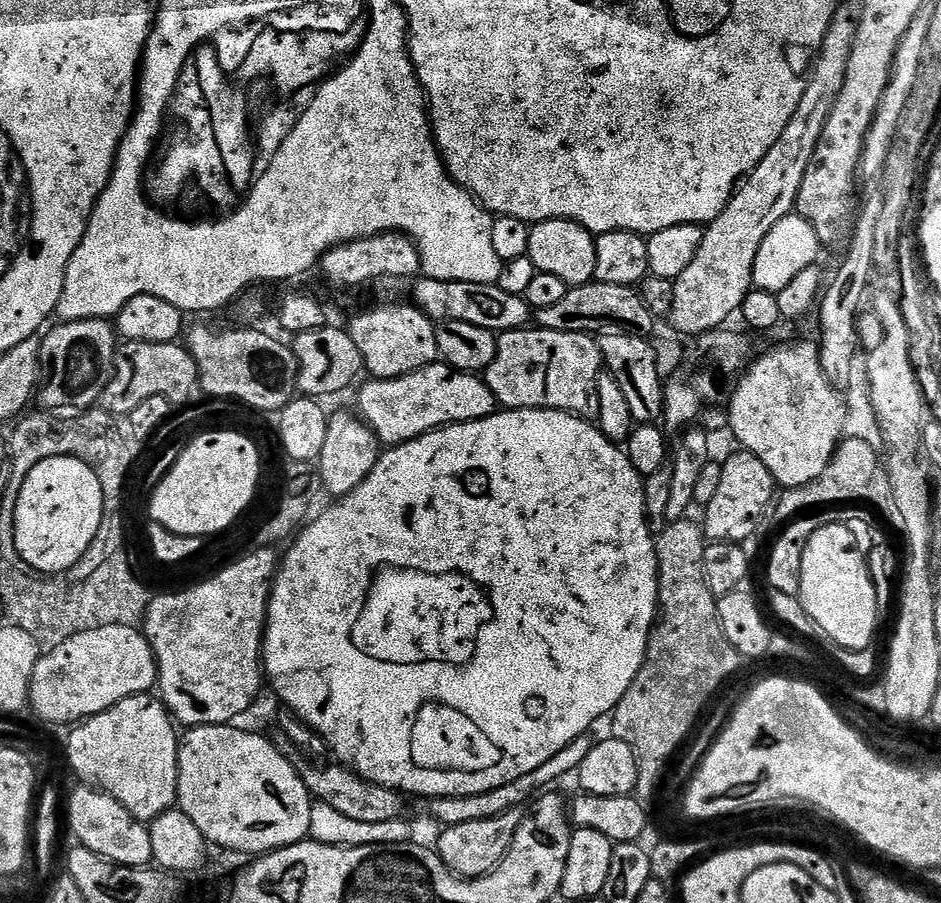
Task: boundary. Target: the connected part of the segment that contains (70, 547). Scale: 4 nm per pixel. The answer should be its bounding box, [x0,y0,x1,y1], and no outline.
[13,458,104,574]

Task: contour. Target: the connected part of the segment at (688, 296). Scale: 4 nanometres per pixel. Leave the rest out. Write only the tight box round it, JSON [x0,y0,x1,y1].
[670,6,857,338]

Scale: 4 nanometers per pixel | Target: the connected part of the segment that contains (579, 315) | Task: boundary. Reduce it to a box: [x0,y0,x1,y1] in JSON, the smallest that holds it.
[535,284,658,337]

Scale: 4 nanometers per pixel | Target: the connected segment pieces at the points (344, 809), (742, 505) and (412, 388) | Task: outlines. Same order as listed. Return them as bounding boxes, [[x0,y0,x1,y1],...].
[[295,758,405,822],[702,450,778,544],[356,362,498,445]]

